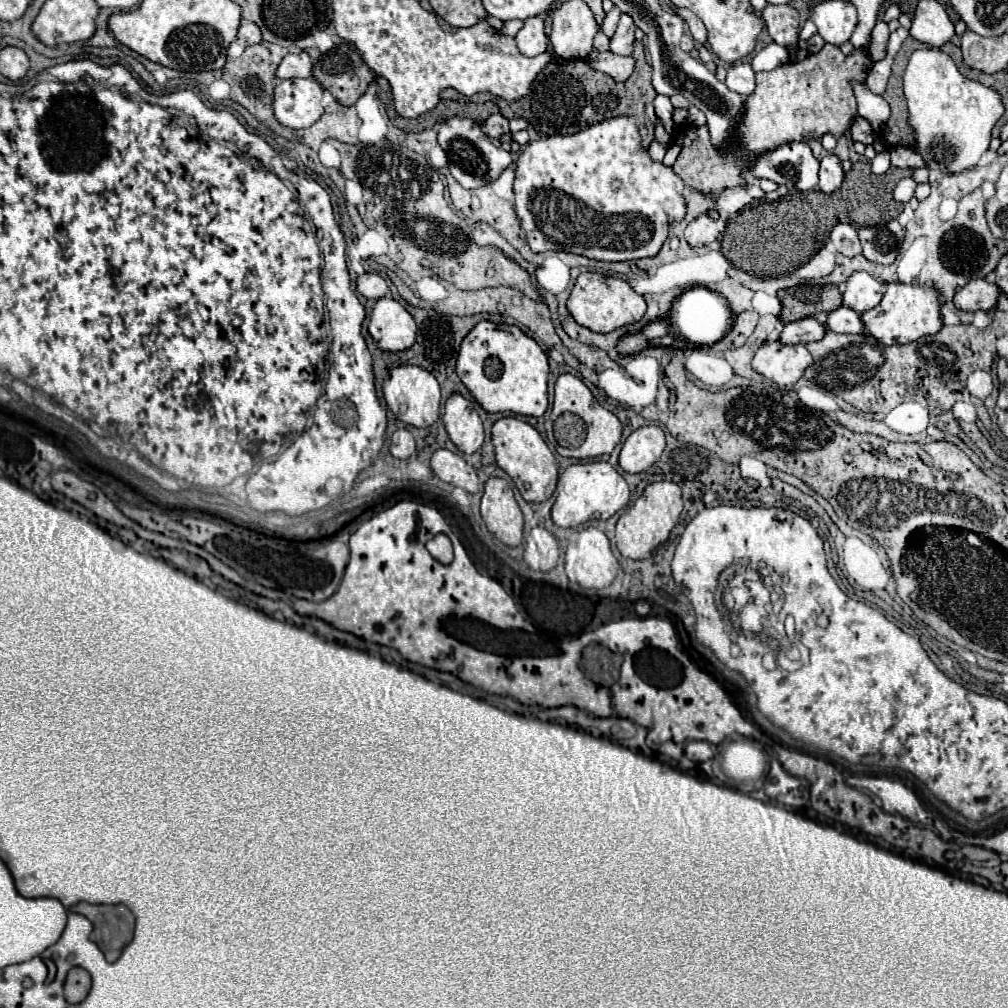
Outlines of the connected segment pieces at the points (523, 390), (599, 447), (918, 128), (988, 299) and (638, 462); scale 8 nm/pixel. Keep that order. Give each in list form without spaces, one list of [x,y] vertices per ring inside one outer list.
[[[479,322],[465,338],[457,358],[457,374],[471,396],[487,412],[543,416],[547,410],[549,364],[541,346],[517,326]]]
[[[561,374],[555,382],[555,402],[551,410],[551,420],[555,422],[555,440],[561,444],[557,452],[571,458],[597,458],[601,454],[613,452],[621,440],[621,422],[619,418],[605,410],[591,390],[573,374]]]
[[[913,54],[903,80],[917,152],[927,160],[929,170],[963,172],[977,166],[983,150],[989,148],[991,130],[1003,114],[999,94],[965,78],[947,54]]]
[[[977,278],[969,280],[969,284],[957,290],[957,294],[953,296],[953,304],[957,310],[965,312],[977,312],[977,310],[989,312],[997,306],[997,294],[1001,294],[1001,290],[995,284]]]
[[[643,426],[623,442],[619,466],[629,474],[643,472],[661,458],[663,448],[665,448],[663,430],[659,426]]]

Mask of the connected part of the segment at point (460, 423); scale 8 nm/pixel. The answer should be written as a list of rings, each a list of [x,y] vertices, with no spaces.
[[[453,394],[445,402],[443,424],[451,442],[465,454],[473,454],[483,444],[483,422],[473,404],[461,394]]]

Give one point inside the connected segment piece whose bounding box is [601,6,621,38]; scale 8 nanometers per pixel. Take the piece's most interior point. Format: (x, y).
(609, 24)

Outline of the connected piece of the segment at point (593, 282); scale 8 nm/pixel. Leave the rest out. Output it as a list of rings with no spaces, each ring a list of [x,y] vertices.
[[[583,272],[575,280],[575,286],[567,298],[567,310],[573,316],[573,320],[593,332],[611,332],[615,328],[621,328],[625,324],[635,324],[645,314],[645,300],[639,296],[625,280],[609,278],[597,272]]]

